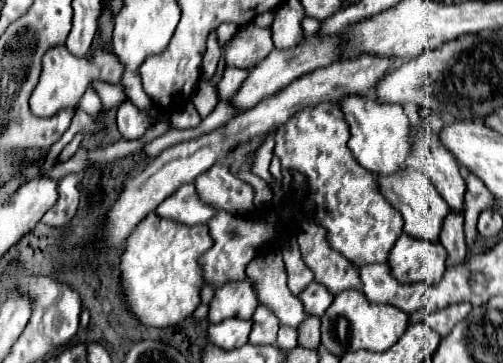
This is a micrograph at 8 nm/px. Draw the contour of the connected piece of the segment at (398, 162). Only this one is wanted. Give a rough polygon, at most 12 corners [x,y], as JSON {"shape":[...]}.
{"shape":[[340,101],[348,147],[374,175],[396,175],[412,153],[400,105]]}

